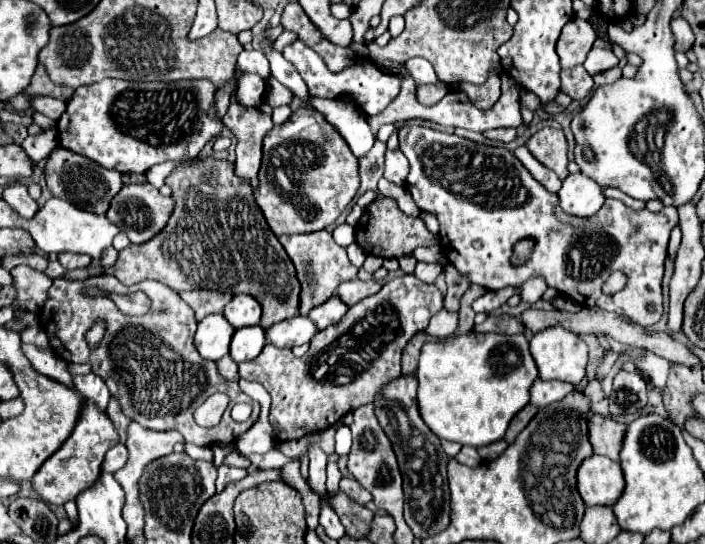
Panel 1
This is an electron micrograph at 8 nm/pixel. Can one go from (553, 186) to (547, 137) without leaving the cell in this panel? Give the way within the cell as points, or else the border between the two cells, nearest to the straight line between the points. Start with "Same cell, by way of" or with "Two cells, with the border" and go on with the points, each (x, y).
Two cells, with the border (525, 146), (527, 146), (528, 152), (531, 152), (531, 155), (540, 164), (543, 164), (547, 169), (551, 169), (562, 180)

